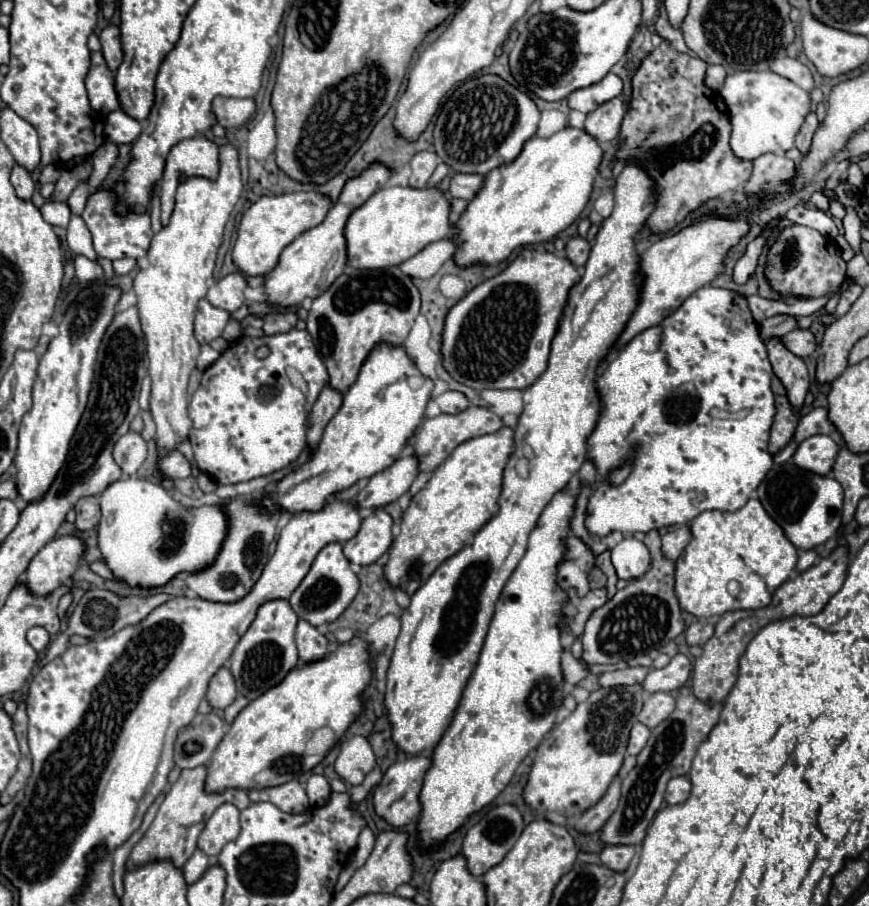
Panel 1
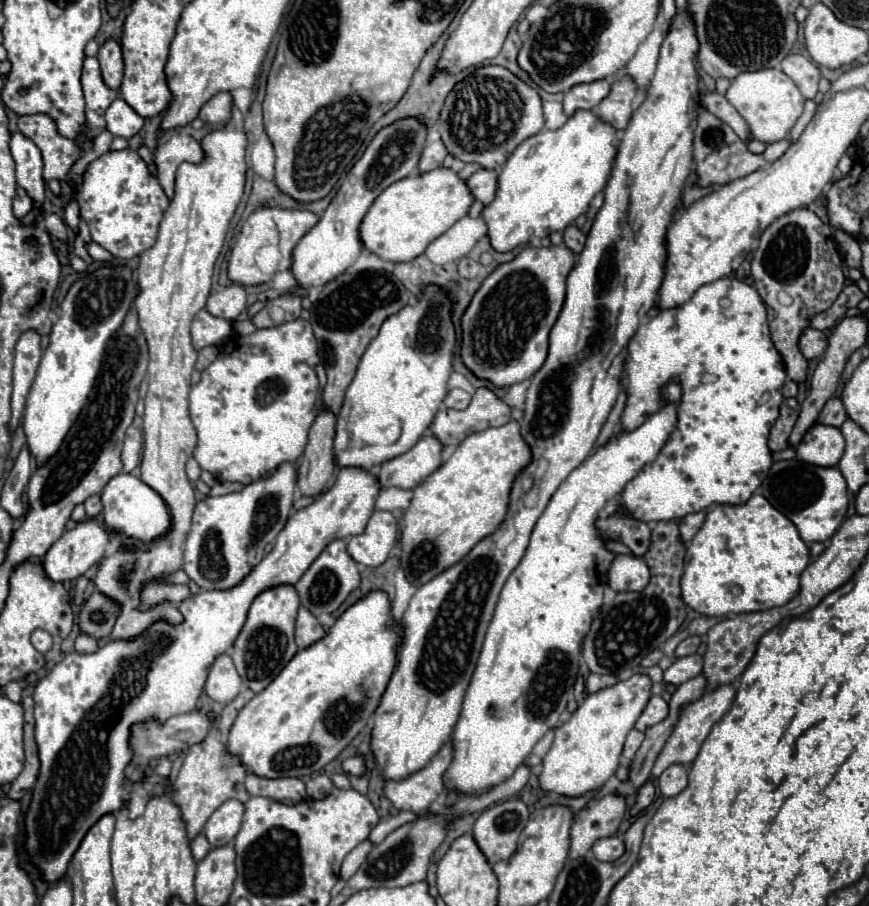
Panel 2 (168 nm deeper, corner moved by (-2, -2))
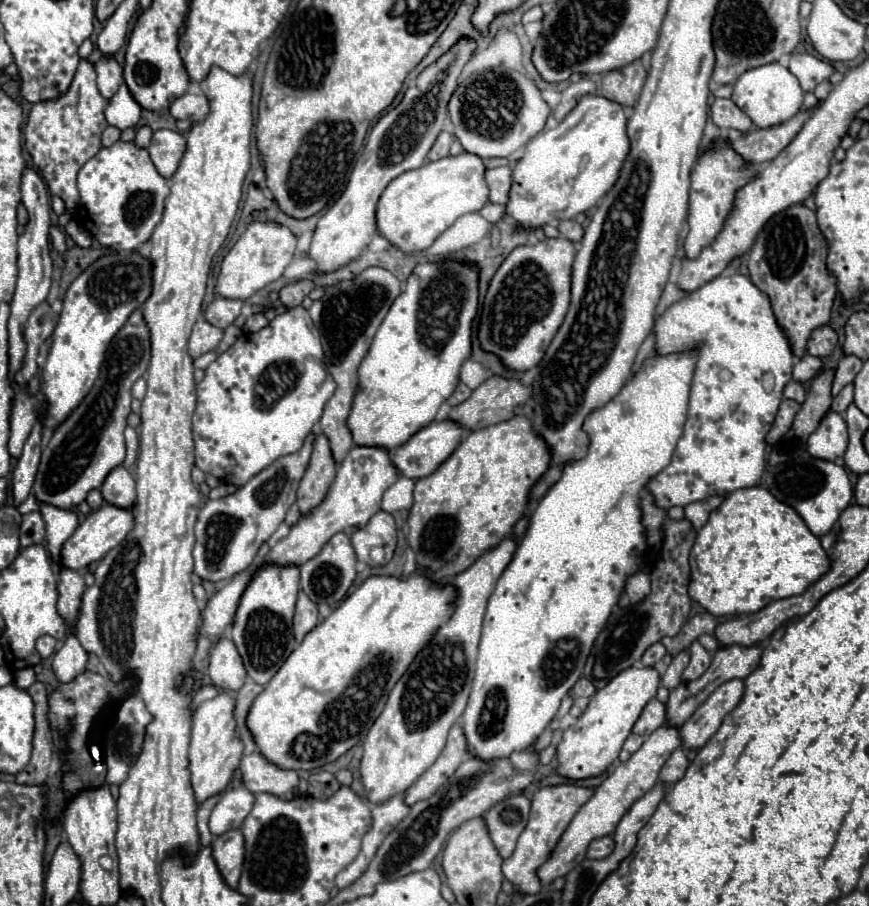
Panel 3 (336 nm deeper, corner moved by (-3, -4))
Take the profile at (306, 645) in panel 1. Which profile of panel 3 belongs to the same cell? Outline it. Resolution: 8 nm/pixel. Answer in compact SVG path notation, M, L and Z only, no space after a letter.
M304 591L298 593L296 611L294 611L294 637L300 643L308 631L312 631L318 625L318 609L316 603L308 599Z

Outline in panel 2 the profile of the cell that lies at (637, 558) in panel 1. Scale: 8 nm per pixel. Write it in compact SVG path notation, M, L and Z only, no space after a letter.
M633 553L615 555L609 567L609 587L613 591L641 591L649 583L649 567Z

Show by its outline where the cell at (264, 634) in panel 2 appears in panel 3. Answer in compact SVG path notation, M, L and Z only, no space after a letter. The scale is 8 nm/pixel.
M264 563L256 569L256 573L252 575L250 583L246 585L240 597L230 635L238 647L240 657L244 659L248 675L260 685L266 685L276 675L280 665L288 659L288 655L296 647L292 635L292 613L298 589L300 589L300 573L296 565Z

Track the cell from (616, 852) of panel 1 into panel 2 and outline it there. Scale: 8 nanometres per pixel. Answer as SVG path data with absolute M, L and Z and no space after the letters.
M605 837L605 839L599 839L595 845L593 845L593 853L599 861L607 861L607 863L613 863L617 861L623 853L625 853L625 843L623 843L623 837Z

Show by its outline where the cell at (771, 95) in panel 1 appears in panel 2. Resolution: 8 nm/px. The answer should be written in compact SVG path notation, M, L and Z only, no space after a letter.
M779 69L737 75L733 79L731 87L727 89L725 97L739 111L739 115L747 121L749 131L751 131L751 139L761 141L765 145L787 139L795 121L803 113L803 105L805 105L805 97L797 89L797 85Z

